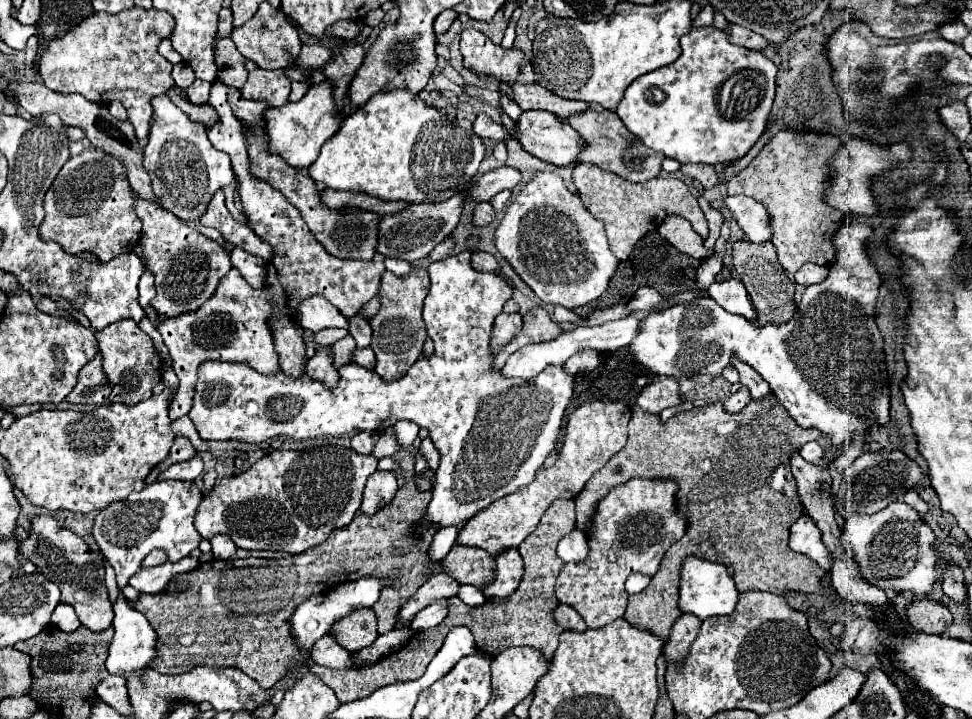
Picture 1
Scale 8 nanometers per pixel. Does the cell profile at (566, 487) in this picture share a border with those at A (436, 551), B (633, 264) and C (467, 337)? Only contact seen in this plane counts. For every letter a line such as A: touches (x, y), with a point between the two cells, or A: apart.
A: touches (456, 535)
B: apart
C: touches (500, 497)

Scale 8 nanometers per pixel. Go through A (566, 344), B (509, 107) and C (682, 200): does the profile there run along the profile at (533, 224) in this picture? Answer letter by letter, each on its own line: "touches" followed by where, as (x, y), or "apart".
A: apart
B: apart
C: touches (602, 223)

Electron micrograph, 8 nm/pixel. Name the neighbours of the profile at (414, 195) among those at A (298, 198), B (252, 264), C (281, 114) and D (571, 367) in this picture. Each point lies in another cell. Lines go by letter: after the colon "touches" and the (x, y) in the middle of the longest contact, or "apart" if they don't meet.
A: touches (314, 179)
B: apart
C: touches (326, 141)
D: apart

